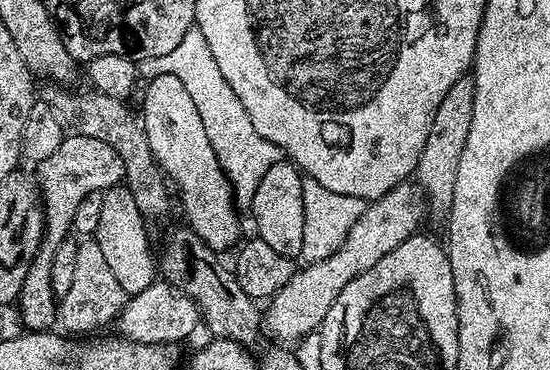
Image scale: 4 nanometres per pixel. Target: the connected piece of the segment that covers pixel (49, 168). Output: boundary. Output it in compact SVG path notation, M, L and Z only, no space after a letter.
M68 134L37 165L37 186L43 208L43 244L40 245L35 260L29 265L29 273L25 273L25 283L21 285L21 293L17 300L19 316L28 332L46 331L57 323L57 300L53 293L53 281L49 281L49 265L53 263L53 253L57 253L57 245L68 238L72 230L73 213L77 213L77 205L85 201L85 197L94 191L104 192L109 185L124 182L123 162L112 147L105 141L97 141L97 137Z

